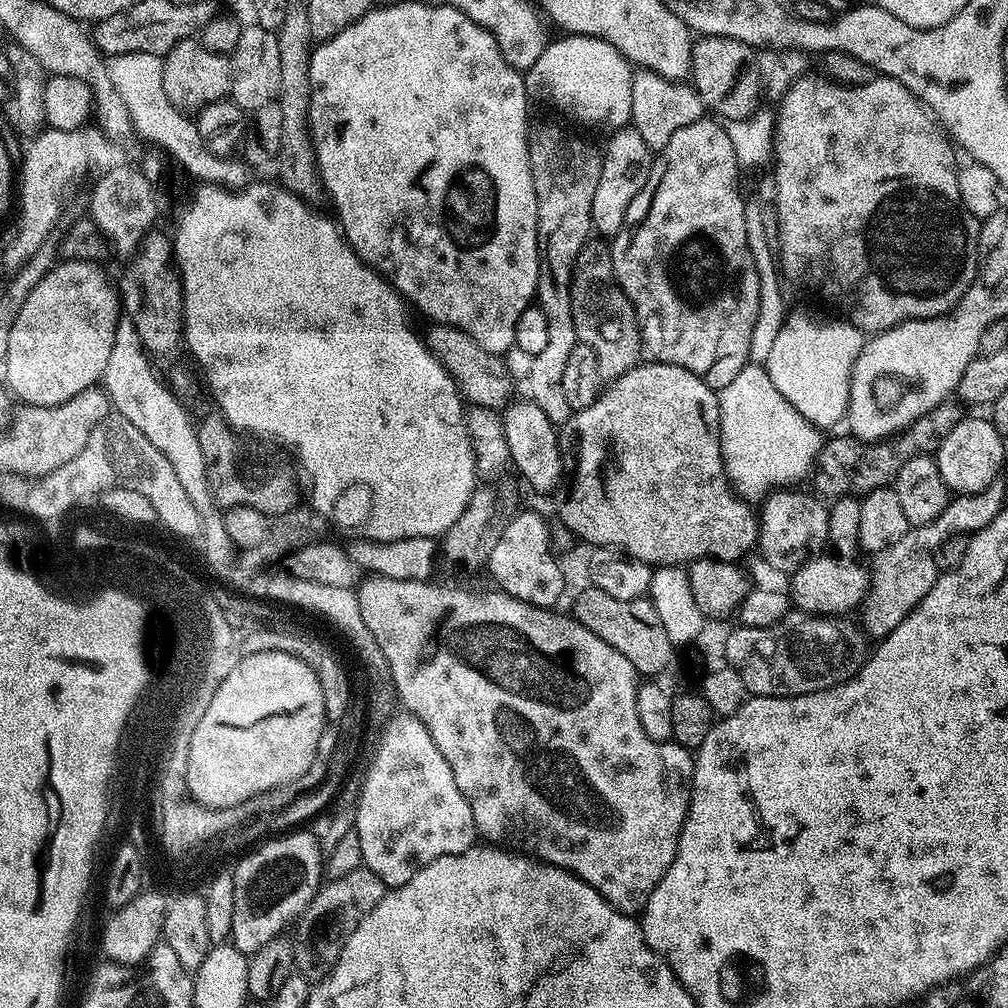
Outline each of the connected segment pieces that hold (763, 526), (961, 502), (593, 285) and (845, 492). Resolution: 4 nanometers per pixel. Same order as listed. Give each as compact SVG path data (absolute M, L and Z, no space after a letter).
M796 490L773 491L758 508L758 553L774 571L785 574L795 572L817 555L828 538L828 508L825 501L815 495L812 497L804 492L792 491Z
M998 478L981 492L965 496L953 495L946 510L942 510L942 514L938 514L934 522L921 528L909 527L908 532L898 539L898 542L871 553L872 565L869 563L866 568L868 592L864 596L864 603L858 609L859 627L869 637L883 638L890 635L920 605L922 598L930 594L934 586L938 568L930 561L924 560L924 555L934 551L939 544L946 543L951 536L960 536L963 532L971 534L990 526L990 522L994 522L996 515L1005 507L1003 479Z
M589 238L582 246L572 268L570 299L576 339L579 343L590 346L590 350L594 350L601 377L621 376L641 363L640 323L636 321L634 306L616 280L612 249L607 239Z
M949 398L934 406L934 410L922 414L918 422L914 422L891 439L861 442L851 434L836 436L833 440L825 439L810 473L810 480L816 483L815 491L821 497L834 501L840 496L863 498L870 491L895 485L898 470L902 470L902 466L906 466L910 458L938 451L946 434L950 434L950 430L954 430L954 426L958 426L958 422L965 419L966 412L963 410L965 411L955 399Z

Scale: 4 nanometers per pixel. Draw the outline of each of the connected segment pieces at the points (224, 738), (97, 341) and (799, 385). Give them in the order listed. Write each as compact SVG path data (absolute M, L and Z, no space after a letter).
M281 652L244 656L218 686L190 740L188 791L196 803L215 810L236 807L256 795L287 786L311 770L324 728L322 686L306 662Z
M67 260L49 267L44 277L30 290L14 326L10 330L10 350L7 387L11 395L24 404L54 406L74 398L82 390L93 387L106 370L110 350L114 347L115 330L122 317L122 305L117 289L99 272L95 263Z
M788 314L766 363L770 382L815 428L827 430L845 419L850 378L858 354L864 348L865 333L843 318L819 324L808 316Z

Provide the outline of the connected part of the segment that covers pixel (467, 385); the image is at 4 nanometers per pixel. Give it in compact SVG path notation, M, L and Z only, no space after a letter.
M435 322L427 325L428 333L423 333L424 345L432 352L432 357L439 362L452 376L456 388L461 397L469 405L477 404L487 408L503 409L509 403L508 395L514 392L514 381L507 370L500 370L504 365L503 359L497 353L487 352L474 338L467 336L462 330L458 330L449 324L437 324Z

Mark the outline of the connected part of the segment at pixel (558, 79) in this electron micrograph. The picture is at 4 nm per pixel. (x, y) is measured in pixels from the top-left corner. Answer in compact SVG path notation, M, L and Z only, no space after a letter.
M564 34L561 40L545 43L542 54L534 66L523 73L524 89L529 97L541 96L549 100L556 108L577 116L584 124L612 124L613 129L623 128L632 118L632 78L633 65L625 60L624 55L605 40L593 36L574 36Z

